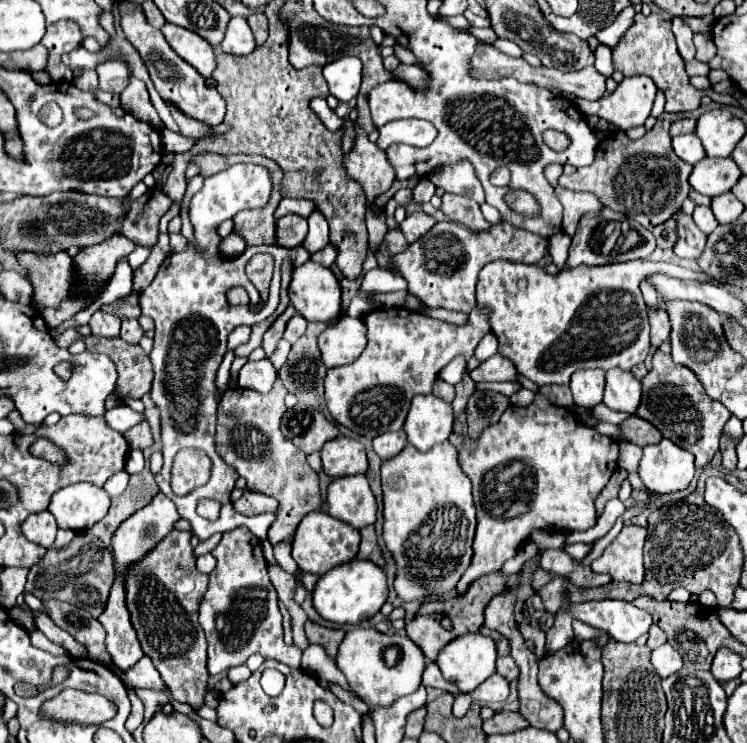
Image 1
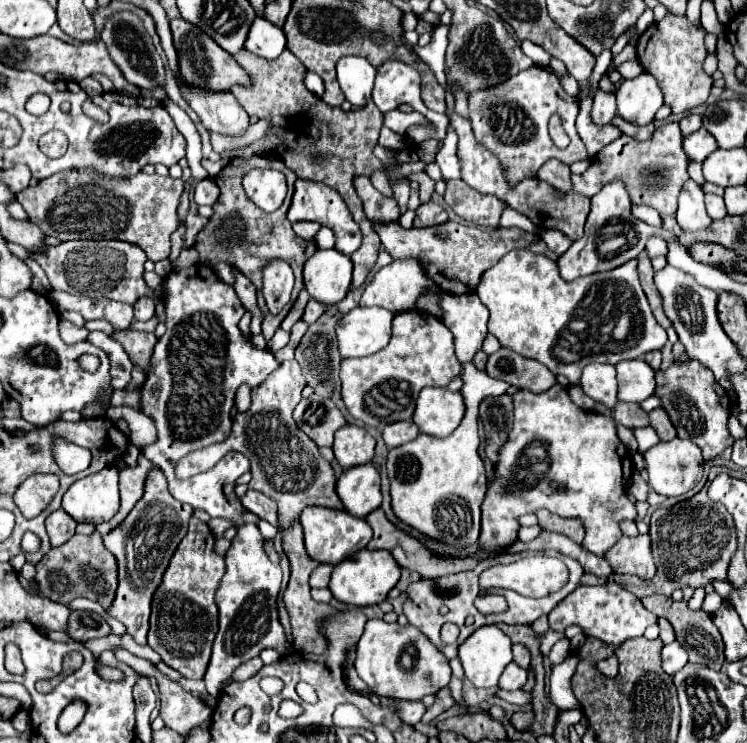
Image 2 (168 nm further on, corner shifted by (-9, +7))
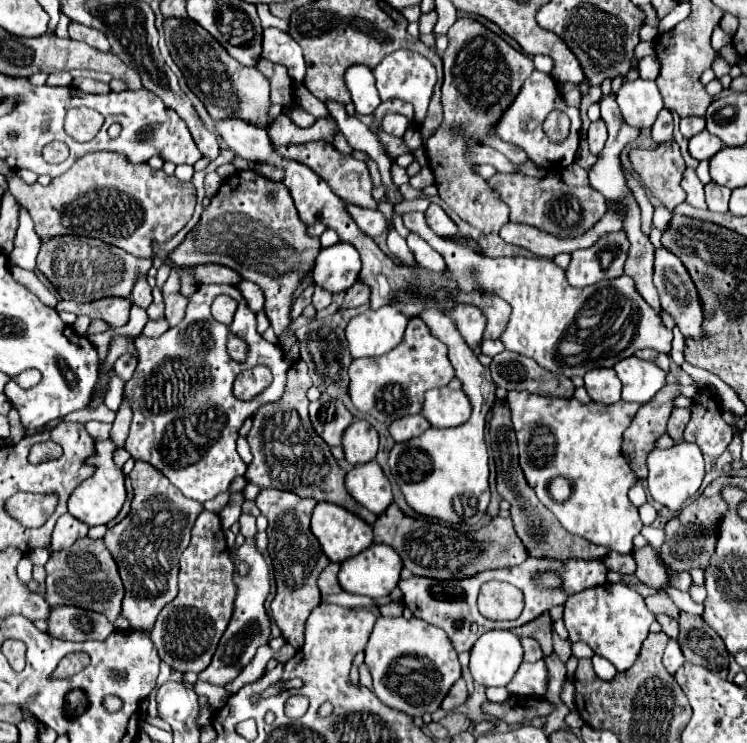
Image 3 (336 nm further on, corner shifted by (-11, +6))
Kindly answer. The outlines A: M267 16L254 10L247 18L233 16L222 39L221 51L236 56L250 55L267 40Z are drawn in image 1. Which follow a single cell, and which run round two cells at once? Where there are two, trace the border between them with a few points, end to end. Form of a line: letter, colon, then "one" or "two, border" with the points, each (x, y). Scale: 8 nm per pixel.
A: two, border (246, 18), (252, 32), (257, 46)

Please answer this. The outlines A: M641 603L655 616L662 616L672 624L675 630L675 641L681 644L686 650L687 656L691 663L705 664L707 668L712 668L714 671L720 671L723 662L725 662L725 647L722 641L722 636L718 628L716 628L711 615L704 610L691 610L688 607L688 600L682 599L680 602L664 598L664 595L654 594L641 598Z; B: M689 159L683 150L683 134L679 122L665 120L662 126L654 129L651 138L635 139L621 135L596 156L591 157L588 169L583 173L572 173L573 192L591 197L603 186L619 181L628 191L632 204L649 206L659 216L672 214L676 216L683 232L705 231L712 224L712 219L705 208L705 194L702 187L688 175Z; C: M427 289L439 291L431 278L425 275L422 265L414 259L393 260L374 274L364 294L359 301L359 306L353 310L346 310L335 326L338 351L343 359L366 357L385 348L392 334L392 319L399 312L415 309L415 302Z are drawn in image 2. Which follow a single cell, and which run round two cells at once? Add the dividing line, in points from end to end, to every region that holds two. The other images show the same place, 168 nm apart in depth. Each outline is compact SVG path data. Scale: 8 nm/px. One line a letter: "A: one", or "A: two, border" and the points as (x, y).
A: one
B: two, border (689, 179), (679, 191), (676, 199), (675, 214)
C: two, border (359, 305), (384, 307), (394, 315)

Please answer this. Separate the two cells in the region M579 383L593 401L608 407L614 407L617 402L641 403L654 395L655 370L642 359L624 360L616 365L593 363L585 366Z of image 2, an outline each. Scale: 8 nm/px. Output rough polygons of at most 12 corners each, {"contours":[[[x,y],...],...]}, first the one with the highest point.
{"contours":[[[642,359],[615,365],[619,402],[654,395],[655,370]],[[593,363],[582,371],[583,392],[593,401],[617,404],[615,365]]]}

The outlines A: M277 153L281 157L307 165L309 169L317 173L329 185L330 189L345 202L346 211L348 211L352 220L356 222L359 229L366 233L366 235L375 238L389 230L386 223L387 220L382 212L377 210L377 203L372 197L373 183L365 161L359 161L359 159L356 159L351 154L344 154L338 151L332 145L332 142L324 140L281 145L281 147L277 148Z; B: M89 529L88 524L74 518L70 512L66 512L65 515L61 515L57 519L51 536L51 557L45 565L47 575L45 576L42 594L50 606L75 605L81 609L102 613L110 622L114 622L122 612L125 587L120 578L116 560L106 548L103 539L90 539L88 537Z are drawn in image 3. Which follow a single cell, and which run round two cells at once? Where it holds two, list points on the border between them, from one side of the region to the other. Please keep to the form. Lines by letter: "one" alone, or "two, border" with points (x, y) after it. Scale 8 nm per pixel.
A: two, border (345, 203), (352, 202), (360, 206), (376, 209)
B: two, border (87, 536), (83, 536), (66, 548), (51, 551)

